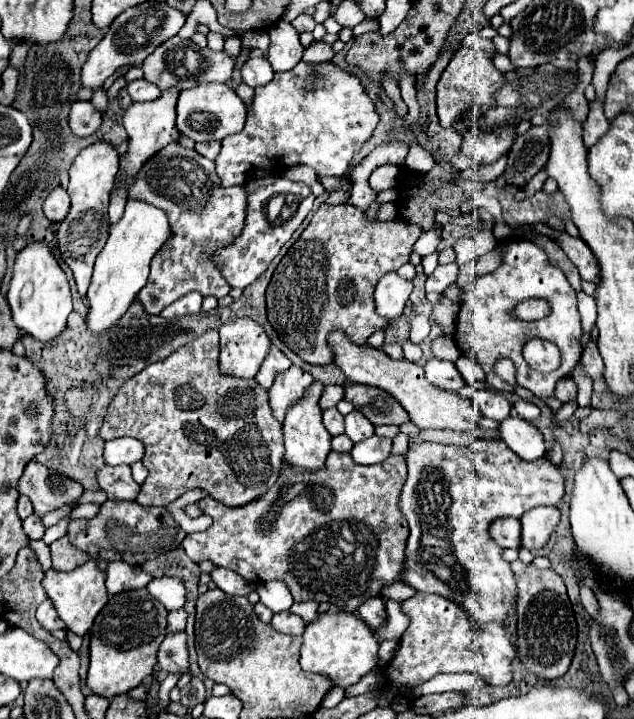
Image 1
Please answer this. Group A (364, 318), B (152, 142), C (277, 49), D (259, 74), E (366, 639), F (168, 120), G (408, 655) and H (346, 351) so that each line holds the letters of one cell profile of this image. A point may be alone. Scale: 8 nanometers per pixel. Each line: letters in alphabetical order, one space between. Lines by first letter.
A
B F
C
D
E
G
H

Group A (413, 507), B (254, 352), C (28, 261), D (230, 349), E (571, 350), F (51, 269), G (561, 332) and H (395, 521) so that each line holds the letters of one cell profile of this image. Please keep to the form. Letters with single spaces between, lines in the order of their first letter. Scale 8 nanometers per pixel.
A
B D
C F
E G
H

